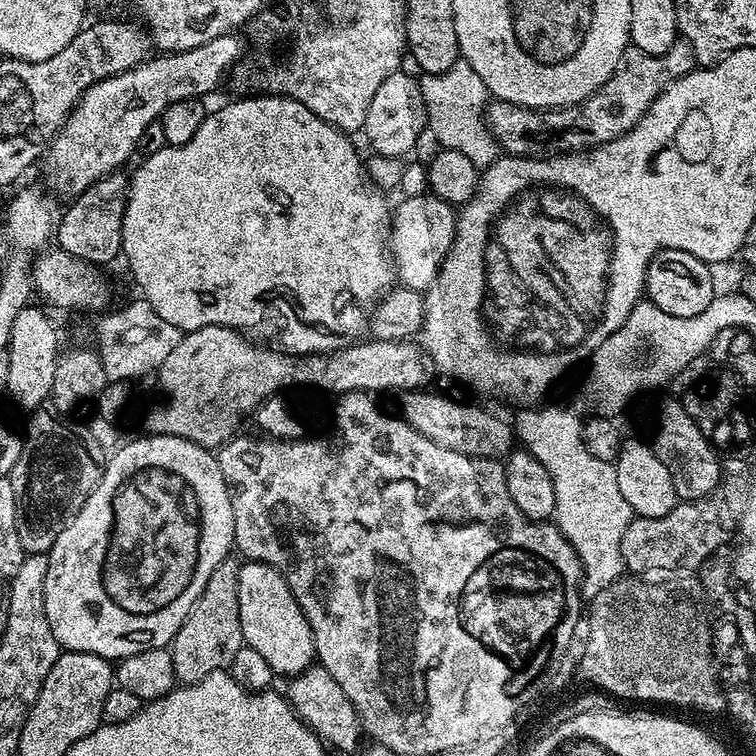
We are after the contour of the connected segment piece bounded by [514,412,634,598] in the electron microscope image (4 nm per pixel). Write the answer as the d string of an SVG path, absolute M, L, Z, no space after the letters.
M528 412L528 416L515 416L514 432L519 443L521 440L524 443L521 445L531 452L534 458L538 458L538 462L542 462L542 466L548 468L548 473L551 474L554 482L554 498L556 499L554 523L580 559L583 595L588 598L597 596L603 588L610 586L625 575L622 534L626 534L626 530L632 525L634 519L626 498L622 498L622 490L618 490L615 467L601 462L599 458L594 458L594 454L590 454L590 450L586 450L583 439L577 433L560 432L560 428L556 428L556 424L552 424L552 416L532 416L532 412Z

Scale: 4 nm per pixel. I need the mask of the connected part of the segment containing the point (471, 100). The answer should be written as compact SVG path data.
M460 58L450 66L450 70L421 75L419 81L422 102L424 103L426 127L434 130L437 145L441 149L449 148L458 154L466 154L466 158L470 158L470 162L474 162L474 166L478 170L489 168L501 155L502 149L492 136L492 131L488 129L486 113L490 103L490 93L486 82L482 82L482 78L478 78L474 66L470 66L470 62Z

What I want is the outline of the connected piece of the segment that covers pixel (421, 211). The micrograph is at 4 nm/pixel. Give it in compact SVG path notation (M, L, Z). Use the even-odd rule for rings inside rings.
M431 194L410 196L401 201L400 213L397 216L395 213L390 224L390 255L394 276L403 287L424 294L436 281L440 263L448 257L456 241L457 213L453 205Z

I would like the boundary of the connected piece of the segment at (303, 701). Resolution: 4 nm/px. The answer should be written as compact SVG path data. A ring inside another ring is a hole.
M313 666L304 672L298 672L287 681L287 684L288 703L292 705L296 715L320 737L325 745L333 744L340 752L352 752L359 746L360 736L362 737L360 713L350 702L350 698L346 698L342 686L338 686L338 682L330 678L325 668Z

